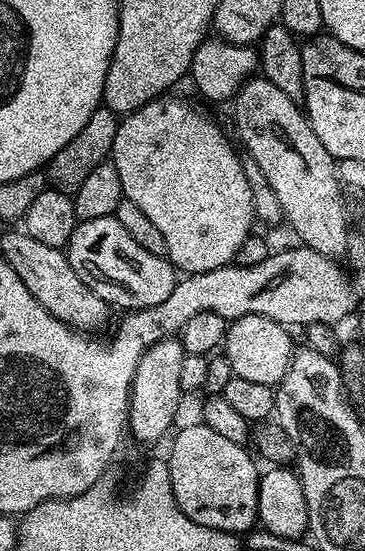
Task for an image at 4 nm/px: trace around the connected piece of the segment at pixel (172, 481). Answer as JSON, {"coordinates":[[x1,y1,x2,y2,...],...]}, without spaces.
{"coordinates":[[194,421,179,431,172,436,167,458,169,484,178,509,191,517,191,521,216,531,254,530,259,505,258,460,248,450,245,452,241,443,227,441,227,437,215,433,206,423]]}

